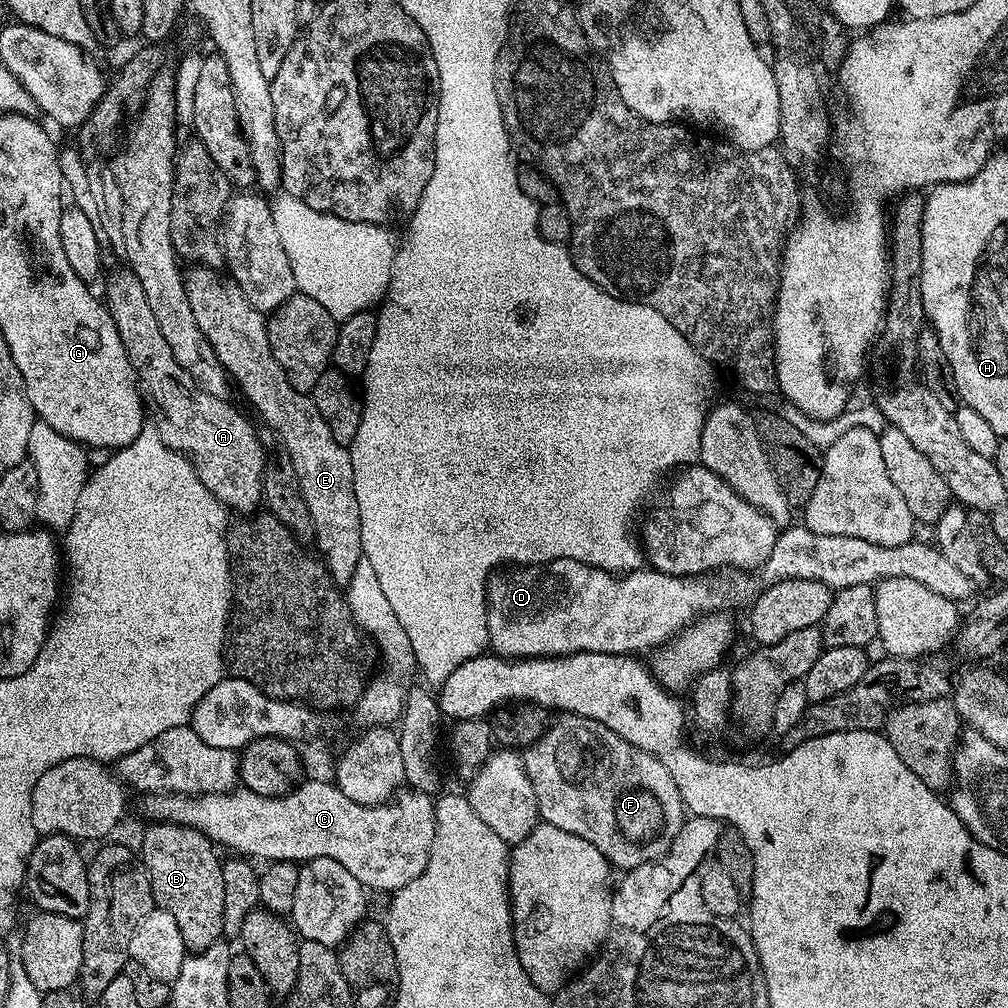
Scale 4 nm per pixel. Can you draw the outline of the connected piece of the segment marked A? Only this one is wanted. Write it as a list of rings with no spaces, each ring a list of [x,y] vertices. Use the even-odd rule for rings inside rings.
[[[123,271],[114,273],[108,280],[108,300],[106,296],[106,307],[114,318],[114,326],[118,326],[118,334],[122,338],[122,346],[126,346],[126,354],[136,371],[136,383],[140,386],[140,395],[144,401],[144,406],[151,423],[158,430],[162,442],[166,442],[166,446],[170,446],[175,452],[182,453],[191,462],[192,469],[198,474],[202,486],[206,486],[206,490],[210,490],[210,494],[214,494],[214,498],[218,498],[225,508],[231,510],[233,513],[240,512],[236,514],[255,513],[257,511],[255,508],[258,506],[261,507],[264,499],[264,461],[266,459],[266,447],[264,448],[263,442],[260,441],[260,436],[256,433],[255,426],[232,405],[232,402],[203,392],[190,378],[190,374],[186,374],[186,370],[182,370],[182,366],[178,366],[178,362],[174,362],[174,354],[170,354],[170,346],[166,346],[166,338],[162,338],[162,329],[158,326],[154,313],[150,311],[150,306],[146,302],[146,294],[142,294],[142,282],[138,282],[138,278],[132,271]]]

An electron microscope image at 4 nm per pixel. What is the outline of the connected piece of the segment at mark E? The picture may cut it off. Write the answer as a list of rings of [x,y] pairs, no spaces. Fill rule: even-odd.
[[[196,266],[196,267],[200,267],[200,268],[192,268],[190,270],[187,269],[186,279],[184,282],[184,289],[186,290],[186,298],[190,298],[190,310],[194,310],[194,322],[198,322],[198,330],[202,330],[202,334],[210,342],[210,346],[214,350],[214,354],[218,354],[218,362],[220,363],[221,366],[224,367],[224,371],[227,372],[229,377],[231,377],[231,379],[234,381],[235,387],[239,389],[239,391],[240,388],[242,391],[244,391],[244,396],[246,399],[249,400],[250,403],[252,403],[253,410],[256,411],[257,414],[260,415],[261,418],[264,419],[265,422],[268,423],[269,426],[272,427],[274,431],[276,431],[276,436],[278,439],[280,439],[277,441],[279,441],[279,443],[283,446],[283,448],[287,450],[287,452],[290,454],[290,462],[294,462],[294,470],[298,474],[298,482],[302,486],[302,498],[306,498],[306,506],[310,506],[310,518],[314,522],[314,534],[316,535],[314,541],[314,548],[316,547],[317,549],[315,548],[315,551],[318,553],[320,559],[323,560],[324,565],[328,567],[328,573],[330,574],[330,578],[334,583],[341,586],[351,585],[352,579],[354,578],[354,570],[358,570],[358,562],[364,559],[364,551],[362,550],[362,518],[358,514],[358,498],[354,494],[354,466],[352,465],[352,453],[351,451],[349,451],[347,447],[345,447],[345,445],[339,444],[338,442],[334,442],[334,434],[330,434],[330,426],[326,426],[326,418],[322,418],[322,414],[318,414],[318,406],[314,406],[314,402],[312,401],[311,395],[309,395],[309,393],[306,392],[299,392],[298,390],[294,390],[294,386],[290,386],[290,378],[286,378],[286,370],[282,370],[282,366],[278,366],[278,358],[274,358],[274,350],[270,350],[270,338],[268,337],[268,322],[265,313],[258,311],[257,308],[255,308],[254,306],[250,306],[250,302],[246,297],[244,297],[244,292],[242,291],[242,289],[240,289],[240,287],[236,285],[235,282],[233,282],[231,279],[225,278],[225,280],[219,280],[219,278],[216,277],[215,274],[211,272],[210,269],[208,269],[211,267],[208,266]]]

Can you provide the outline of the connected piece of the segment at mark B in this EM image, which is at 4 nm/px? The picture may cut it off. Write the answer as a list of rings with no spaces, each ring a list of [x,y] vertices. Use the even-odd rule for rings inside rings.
[[[152,822],[140,840],[142,857],[150,878],[150,893],[155,907],[174,914],[174,922],[182,934],[182,942],[189,953],[201,952],[221,943],[223,930],[223,868],[216,857],[217,845],[212,839],[190,826]]]

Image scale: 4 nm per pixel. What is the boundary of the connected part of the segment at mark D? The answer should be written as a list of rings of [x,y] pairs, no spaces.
[[[552,560],[548,564],[516,566],[511,570],[501,571],[488,581],[488,642],[493,653],[513,660],[573,656],[579,652],[615,656],[644,654],[640,652],[647,653],[668,643],[700,617],[723,613],[724,607],[736,608],[746,596],[752,598],[757,595],[758,587],[756,588],[754,581],[746,580],[745,573],[730,570],[721,576],[721,580],[714,574],[671,576],[658,572],[651,566],[615,576],[601,568],[591,568],[589,564],[573,560]]]

